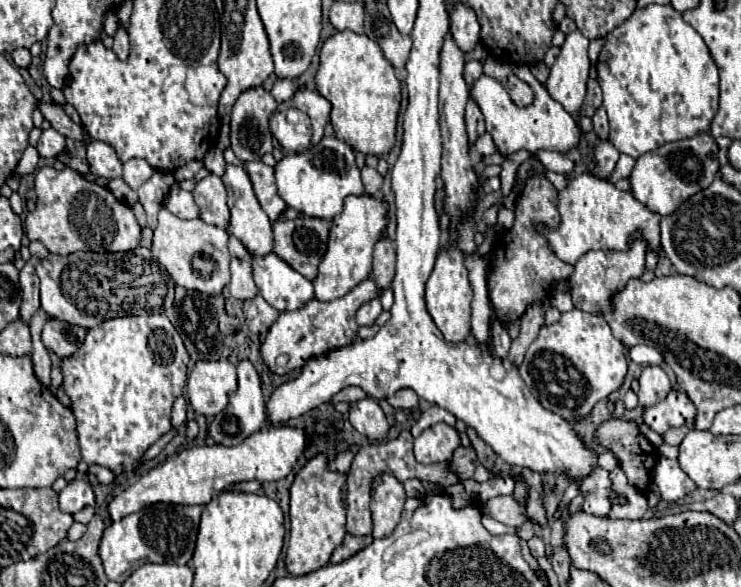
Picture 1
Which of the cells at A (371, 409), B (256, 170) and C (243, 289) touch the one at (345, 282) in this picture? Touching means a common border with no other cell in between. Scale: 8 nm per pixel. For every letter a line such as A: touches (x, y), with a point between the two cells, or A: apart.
A: apart
B: apart
C: apart

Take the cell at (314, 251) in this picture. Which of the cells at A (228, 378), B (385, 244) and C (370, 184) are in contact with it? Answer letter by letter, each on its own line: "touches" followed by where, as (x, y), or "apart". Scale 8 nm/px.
A: apart
B: apart
C: apart

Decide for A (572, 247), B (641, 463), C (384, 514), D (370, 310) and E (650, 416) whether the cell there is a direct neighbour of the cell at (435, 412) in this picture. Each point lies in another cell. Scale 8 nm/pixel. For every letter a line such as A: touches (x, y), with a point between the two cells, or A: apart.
A: apart
B: apart
C: apart
D: apart
E: apart

